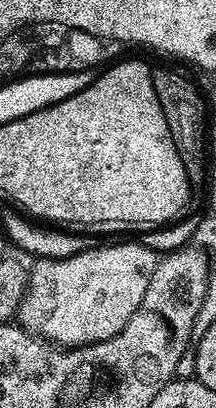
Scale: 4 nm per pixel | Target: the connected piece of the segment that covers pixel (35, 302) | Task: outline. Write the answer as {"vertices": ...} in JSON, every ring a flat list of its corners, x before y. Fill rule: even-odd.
{"vertices":[[139,240,115,242,112,246,100,244,68,258,36,261,36,266,32,265,29,270,27,294,19,305,18,325,56,346,68,348,109,340,123,331,133,312,137,312,141,300,145,300,145,288,149,288,149,280,153,280,156,261,157,254]]}

